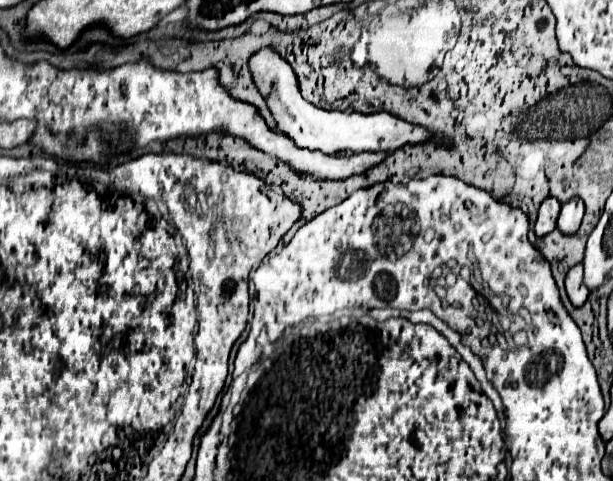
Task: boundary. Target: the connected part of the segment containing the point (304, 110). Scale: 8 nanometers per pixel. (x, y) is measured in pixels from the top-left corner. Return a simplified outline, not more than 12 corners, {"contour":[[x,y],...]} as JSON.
{"contour":[[271,48],[249,62],[295,146],[393,152],[435,136],[387,112],[327,112],[301,98]]}

